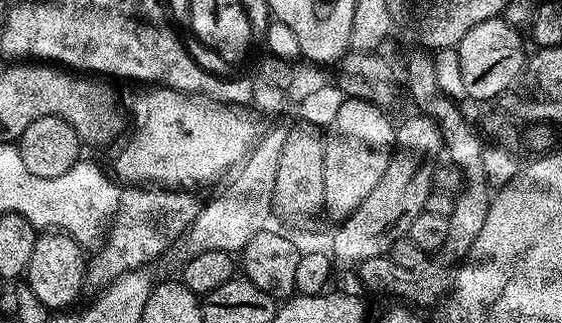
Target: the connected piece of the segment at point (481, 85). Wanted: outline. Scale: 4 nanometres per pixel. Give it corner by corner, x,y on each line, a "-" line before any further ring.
504,18
490,19
472,26
456,46
467,97
472,100
493,100
501,96
527,68
527,51
516,27

